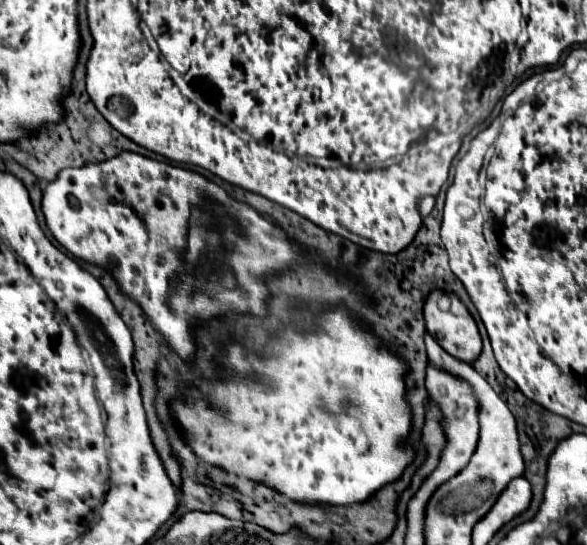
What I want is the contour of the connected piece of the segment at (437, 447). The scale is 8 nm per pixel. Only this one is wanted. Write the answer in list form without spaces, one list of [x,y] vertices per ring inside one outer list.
[[[426,402],[426,416],[430,416],[430,418],[426,418],[426,428],[422,430],[422,440],[428,448],[428,458],[422,464],[422,468],[416,472],[412,484],[422,484],[430,476],[430,472],[436,470],[438,460],[440,460],[442,450],[444,450],[442,446],[446,444],[446,436],[444,436],[444,430],[440,426],[442,418],[440,418],[438,408],[432,402]]]

